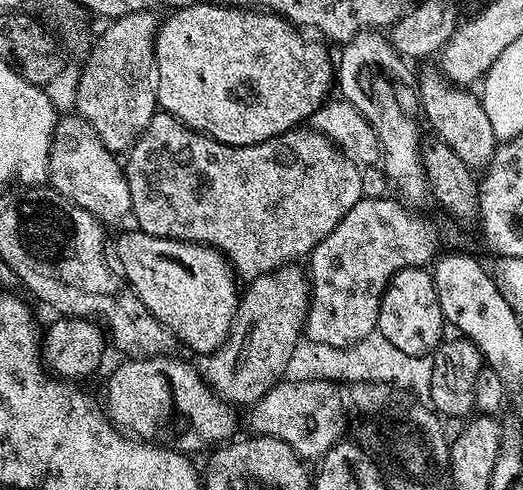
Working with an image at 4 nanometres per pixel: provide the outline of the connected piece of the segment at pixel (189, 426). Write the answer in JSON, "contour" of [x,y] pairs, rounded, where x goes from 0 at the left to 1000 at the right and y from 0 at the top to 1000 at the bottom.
{"contour":[[[258,727],[252,739],[235,739],[205,780],[201,829],[222,869],[268,898],[329,912],[344,922],[367,922],[386,910],[409,912],[447,896],[451,831],[396,786],[379,745],[363,747],[329,727]]]}

